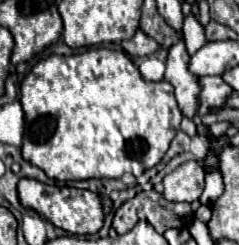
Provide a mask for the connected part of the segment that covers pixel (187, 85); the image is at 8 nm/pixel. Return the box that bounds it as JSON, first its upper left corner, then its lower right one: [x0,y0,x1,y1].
[164,38,200,118]

